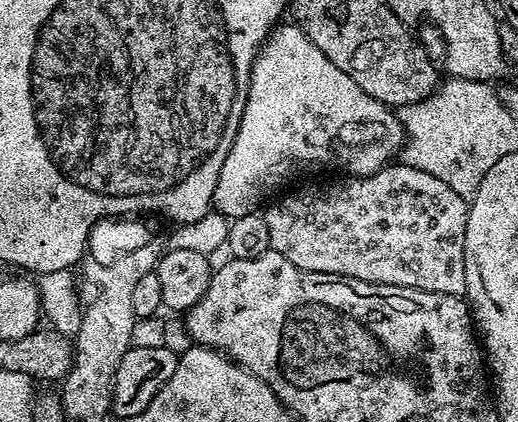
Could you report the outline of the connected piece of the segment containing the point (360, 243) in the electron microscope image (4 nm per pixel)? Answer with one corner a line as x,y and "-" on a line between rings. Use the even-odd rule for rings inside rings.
387,164
375,174
338,176
335,182
314,182
283,198
275,197
275,202
271,201
264,210
270,249
292,260
296,268
308,272
336,274
339,278
392,284
437,294
465,295
464,232
467,199
456,196
456,192
452,192
444,180
436,180
436,176
420,172
420,168
394,165

